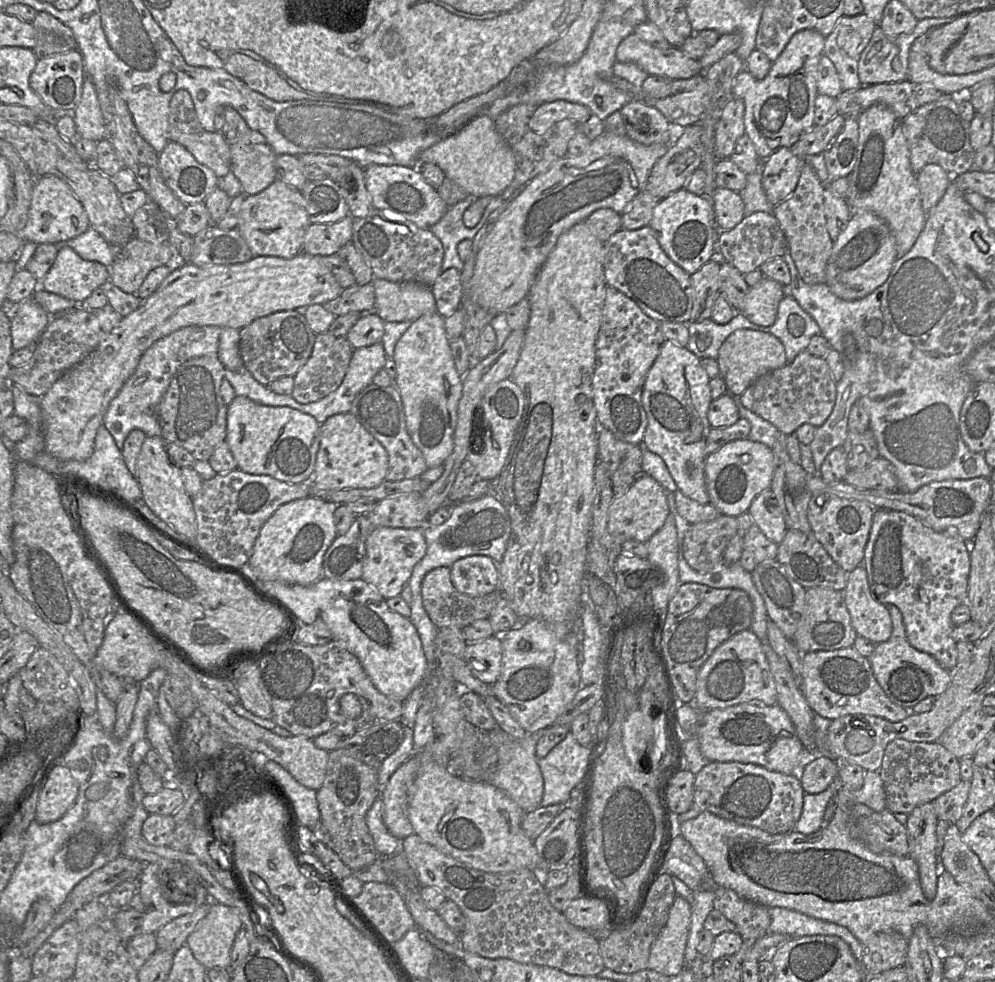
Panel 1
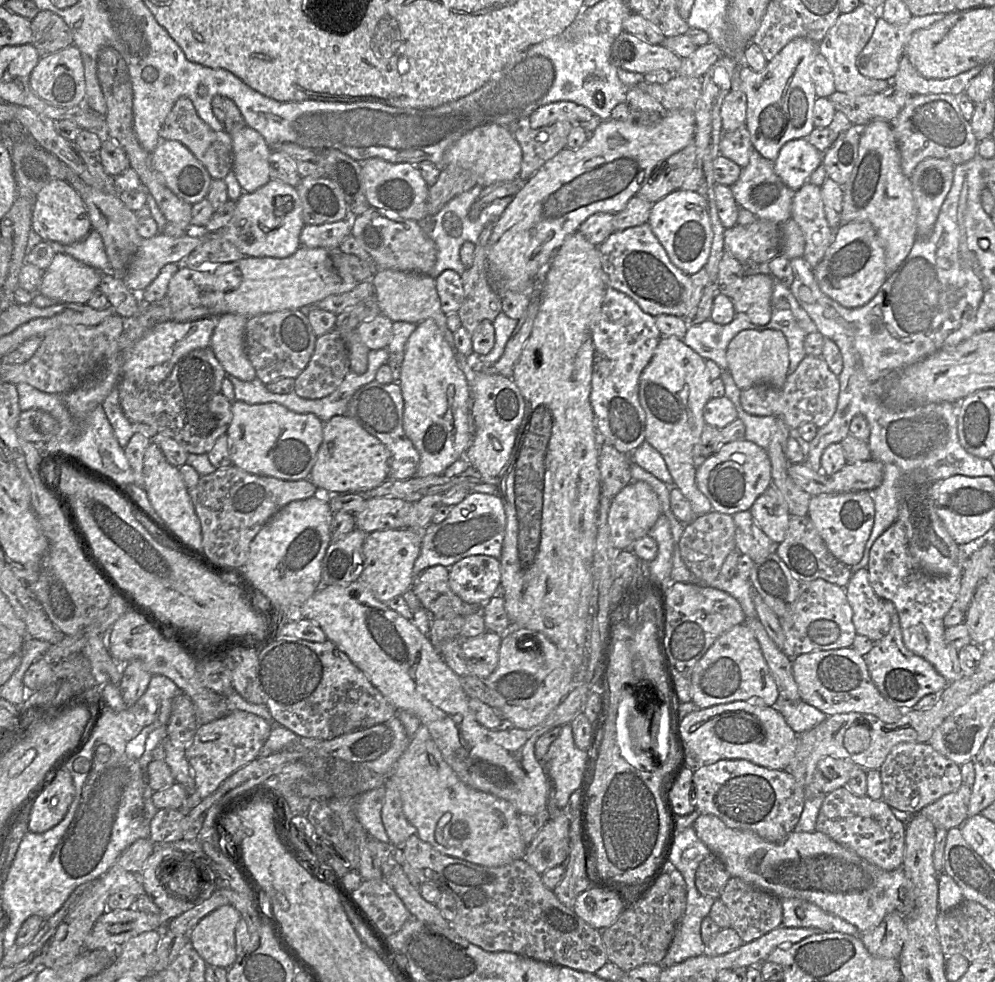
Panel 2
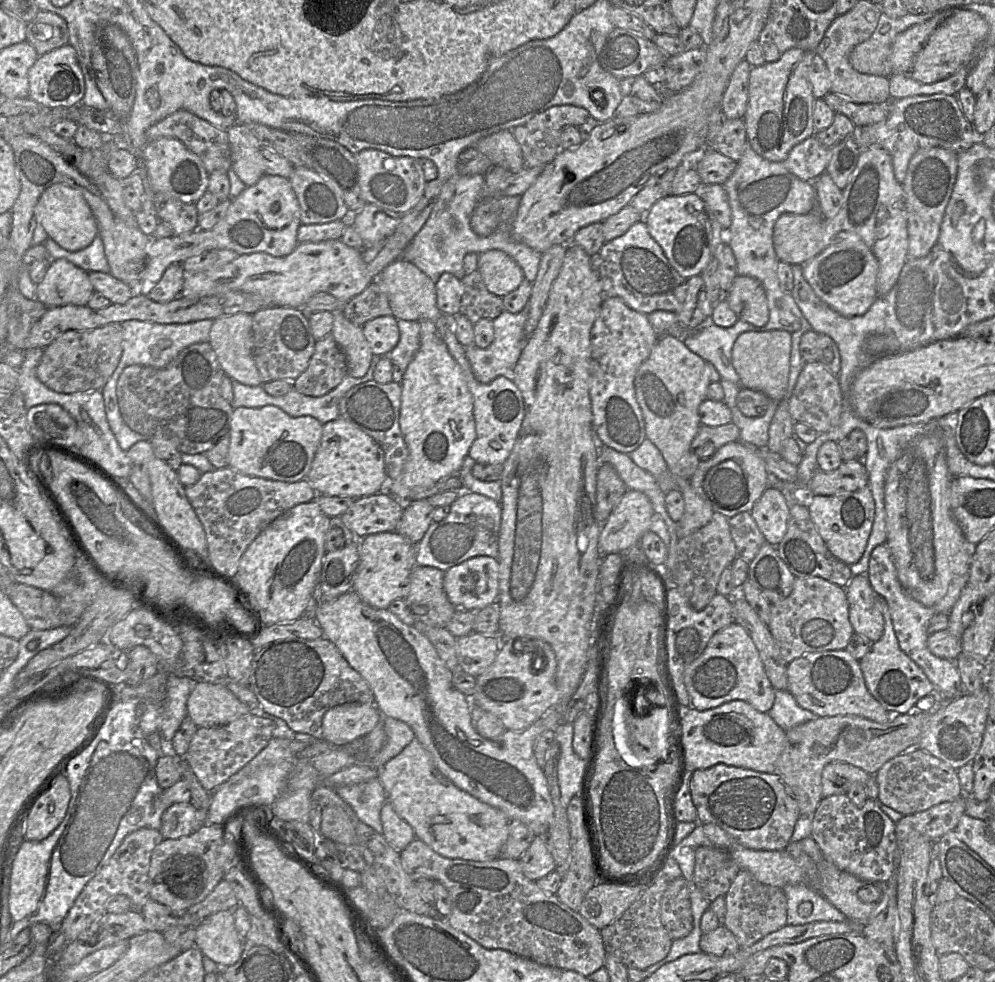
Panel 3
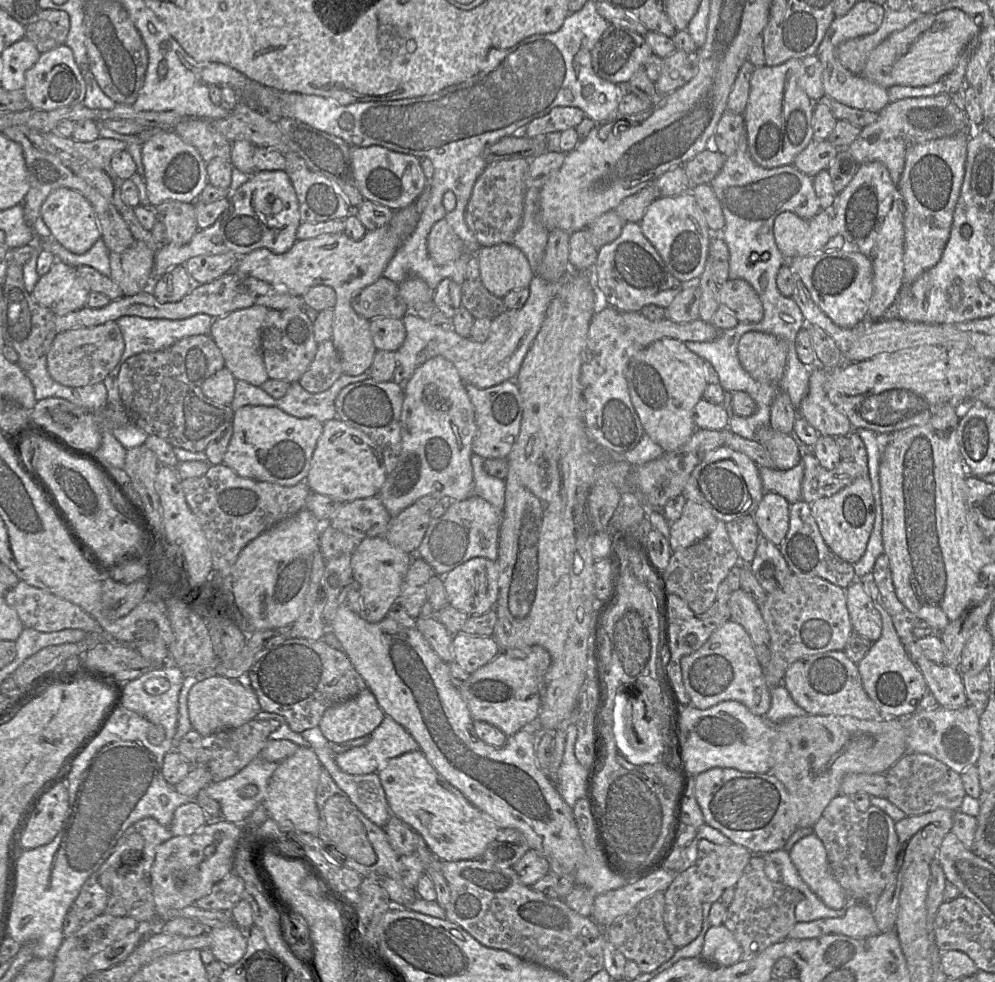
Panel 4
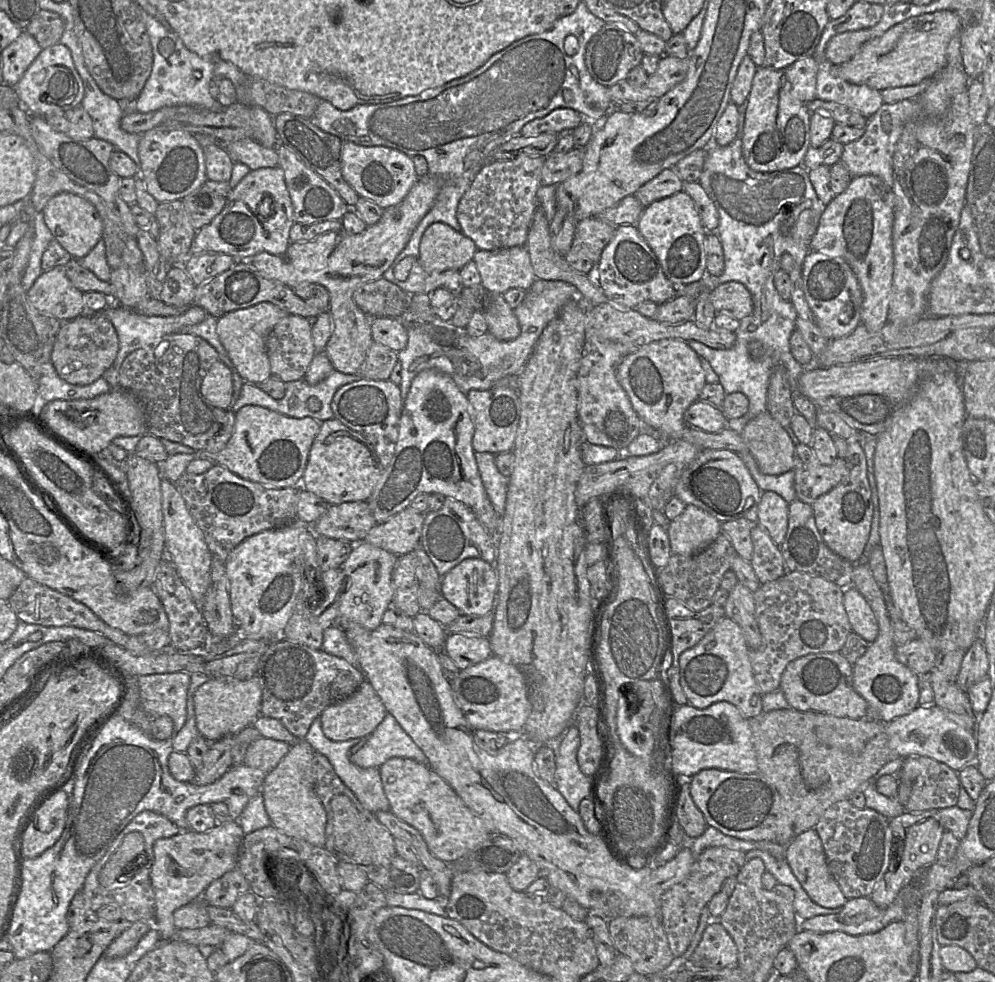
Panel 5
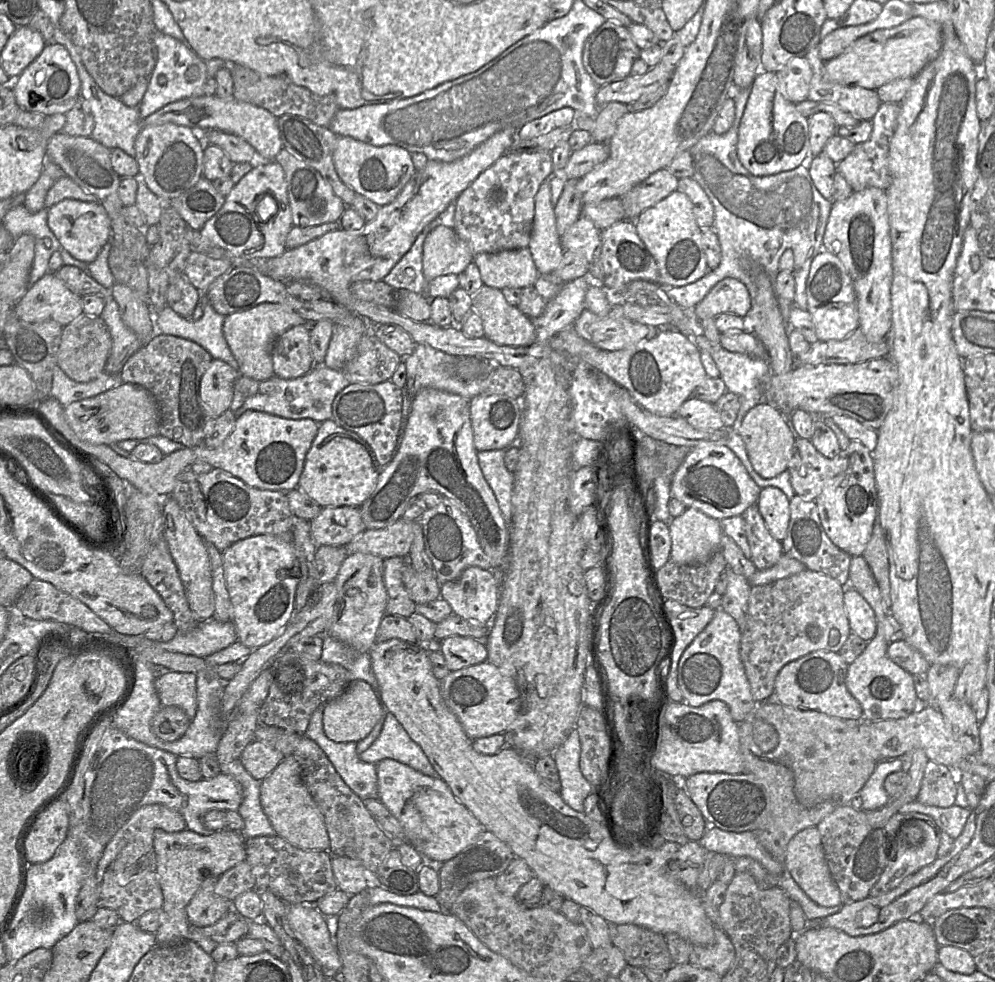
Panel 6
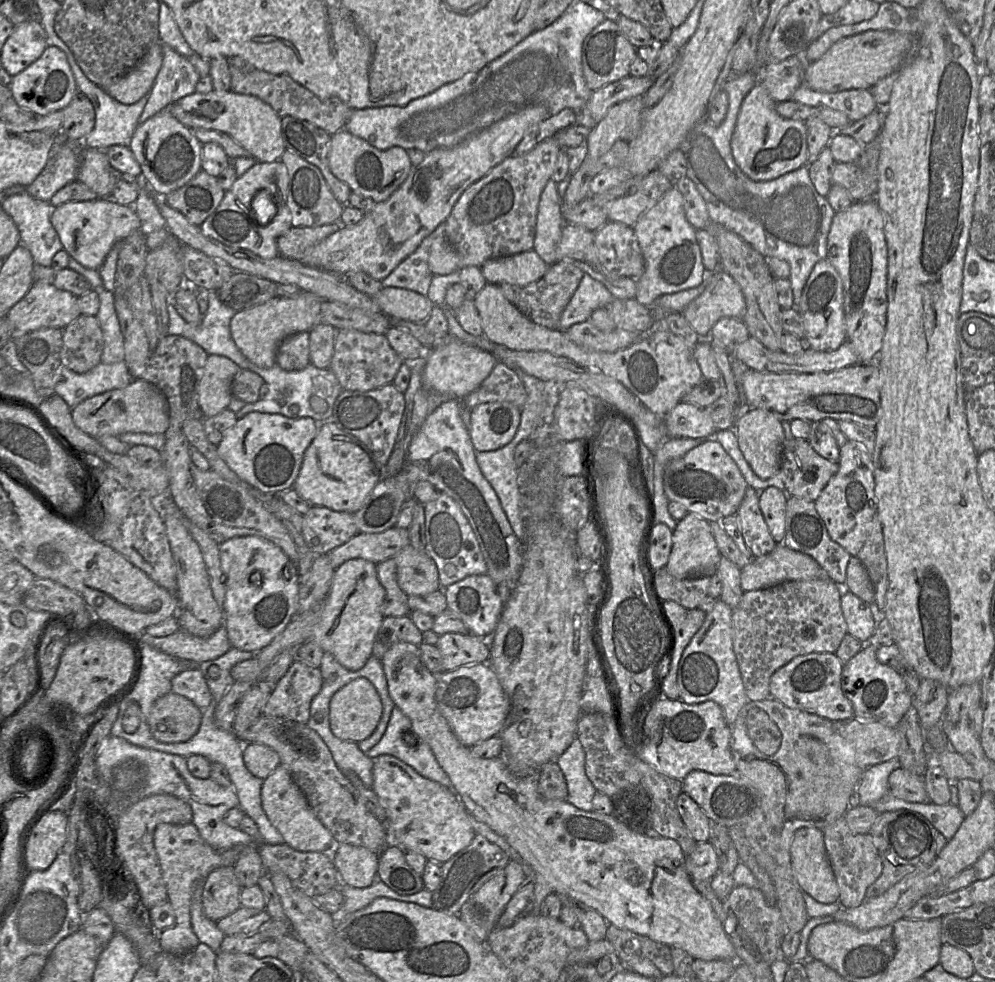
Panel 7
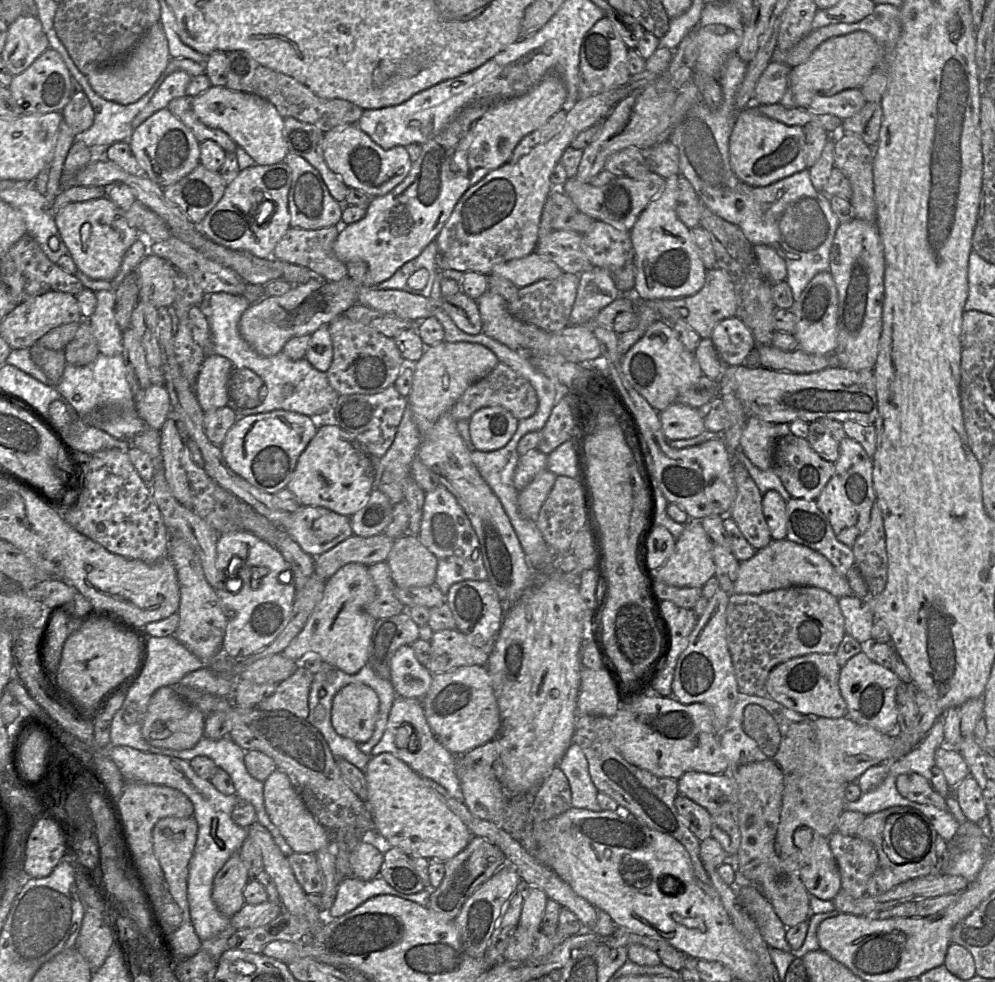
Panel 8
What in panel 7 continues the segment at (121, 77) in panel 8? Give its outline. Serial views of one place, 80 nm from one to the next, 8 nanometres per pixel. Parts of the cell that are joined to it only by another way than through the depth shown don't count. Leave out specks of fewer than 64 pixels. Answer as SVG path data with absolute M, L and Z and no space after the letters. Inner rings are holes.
M157 42L148 49L131 72L105 89L105 92L121 104L136 103L151 90L162 59L162 42Z

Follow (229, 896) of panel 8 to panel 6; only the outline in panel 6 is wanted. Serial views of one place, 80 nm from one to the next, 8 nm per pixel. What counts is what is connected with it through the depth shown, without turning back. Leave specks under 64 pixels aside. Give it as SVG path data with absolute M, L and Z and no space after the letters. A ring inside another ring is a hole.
M204 876L200 888L186 907L191 926L210 926L233 909L233 901L216 894L215 884L219 877Z

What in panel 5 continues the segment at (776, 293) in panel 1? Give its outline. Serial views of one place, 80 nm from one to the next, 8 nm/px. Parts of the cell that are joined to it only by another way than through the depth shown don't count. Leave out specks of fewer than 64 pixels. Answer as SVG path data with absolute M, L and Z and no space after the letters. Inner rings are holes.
M736 281L718 285L711 293L711 302L717 313L726 313L739 321L750 316L754 309L751 294Z

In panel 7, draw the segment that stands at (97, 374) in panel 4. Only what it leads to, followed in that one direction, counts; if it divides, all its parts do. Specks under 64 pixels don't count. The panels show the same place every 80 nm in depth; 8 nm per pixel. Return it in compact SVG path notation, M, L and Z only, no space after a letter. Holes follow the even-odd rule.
M81 314L63 329L61 363L76 373L86 373L99 363L104 347L96 316Z

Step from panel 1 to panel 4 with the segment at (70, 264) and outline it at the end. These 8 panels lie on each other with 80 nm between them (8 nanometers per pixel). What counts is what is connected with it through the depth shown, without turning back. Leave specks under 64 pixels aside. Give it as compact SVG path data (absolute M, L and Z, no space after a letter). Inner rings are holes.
M55 261L50 270L39 277L31 296L41 306L62 316L85 307L90 293L76 267Z

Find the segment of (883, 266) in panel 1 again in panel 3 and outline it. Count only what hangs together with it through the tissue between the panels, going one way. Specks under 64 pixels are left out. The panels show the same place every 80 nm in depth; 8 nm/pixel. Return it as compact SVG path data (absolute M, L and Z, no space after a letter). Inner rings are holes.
M841 231L817 256L802 264L803 276L815 294L844 317L866 313L877 298L879 264L864 241L856 234Z

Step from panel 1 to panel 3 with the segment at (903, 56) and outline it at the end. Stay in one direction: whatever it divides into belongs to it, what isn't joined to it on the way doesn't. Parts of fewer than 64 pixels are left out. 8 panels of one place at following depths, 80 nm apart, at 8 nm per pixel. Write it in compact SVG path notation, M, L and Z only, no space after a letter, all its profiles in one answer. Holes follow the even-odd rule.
M883 12L871 37L850 52L851 65L863 74L890 77L893 73L891 52L898 34L915 24L930 20L935 14L907 13L899 18L891 18Z

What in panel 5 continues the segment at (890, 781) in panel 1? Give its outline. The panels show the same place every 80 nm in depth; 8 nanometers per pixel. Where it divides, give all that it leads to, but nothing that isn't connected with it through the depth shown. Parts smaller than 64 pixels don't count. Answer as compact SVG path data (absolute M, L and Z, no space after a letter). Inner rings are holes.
M910 756L902 761L897 778L911 782L911 794L905 804L905 810L913 813L926 810L939 810L956 806L960 791L958 773L944 763L926 756Z

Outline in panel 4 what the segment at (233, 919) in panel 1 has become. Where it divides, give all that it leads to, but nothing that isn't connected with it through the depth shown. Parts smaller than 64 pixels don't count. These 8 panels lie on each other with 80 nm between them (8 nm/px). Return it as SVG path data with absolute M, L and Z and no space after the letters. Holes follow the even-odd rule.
M235 924L223 928L208 929L210 945L215 960L226 966L237 963L245 954L247 947L247 932Z

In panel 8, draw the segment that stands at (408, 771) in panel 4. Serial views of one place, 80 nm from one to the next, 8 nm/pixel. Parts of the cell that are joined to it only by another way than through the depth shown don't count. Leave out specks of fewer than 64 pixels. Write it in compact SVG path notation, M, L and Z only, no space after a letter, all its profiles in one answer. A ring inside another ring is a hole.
M391 753L371 756L364 772L368 805L378 839L387 846L397 847L410 857L421 856L445 862L466 848L472 834L429 787L424 778Z

